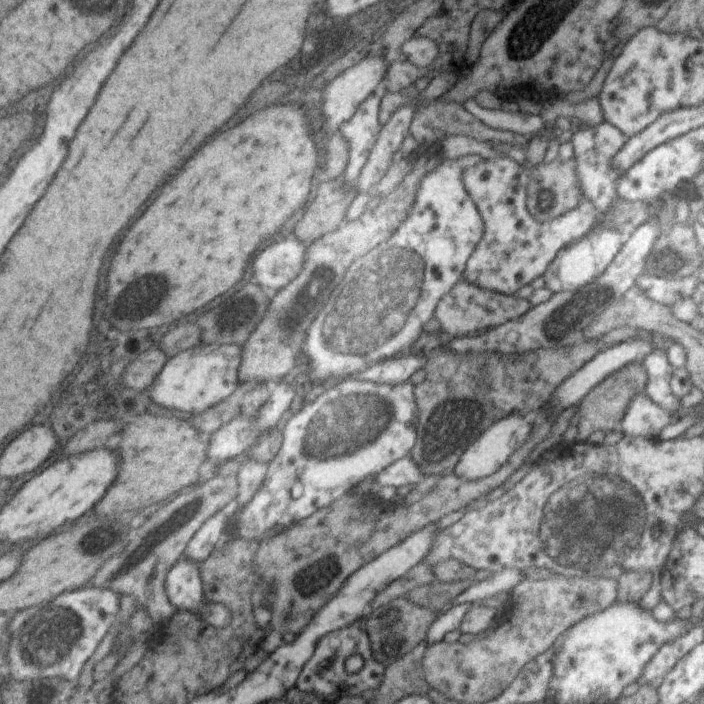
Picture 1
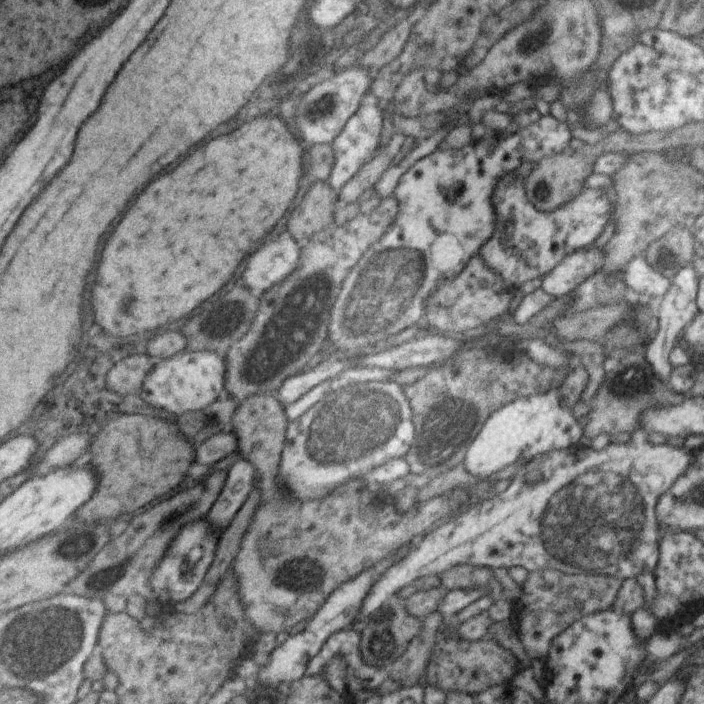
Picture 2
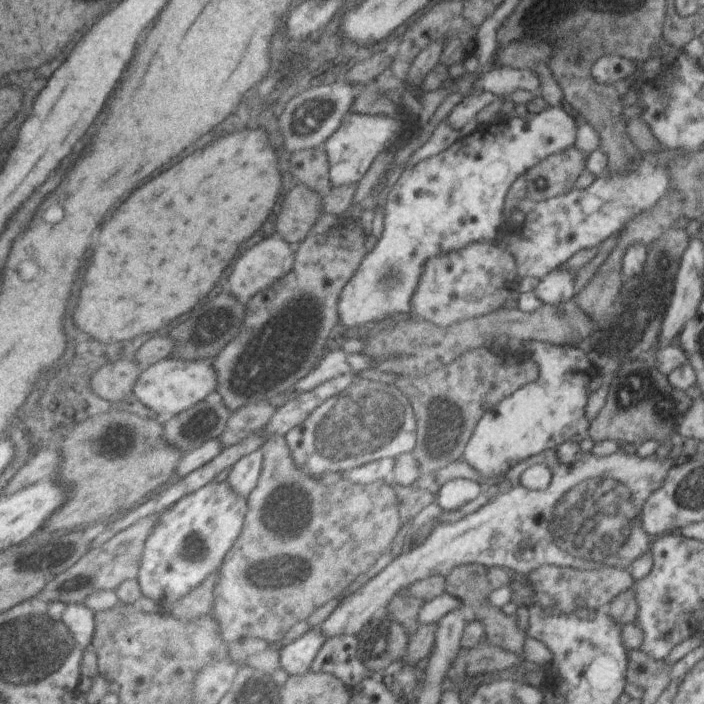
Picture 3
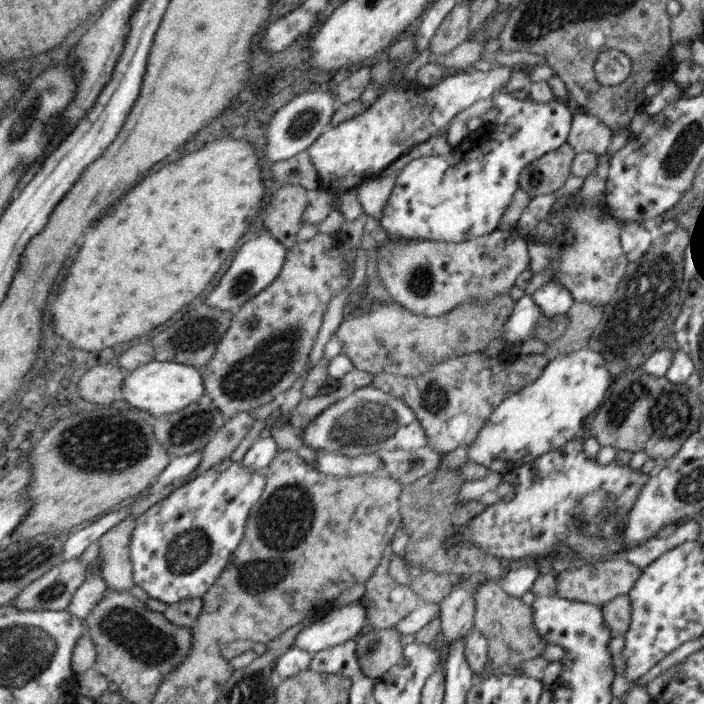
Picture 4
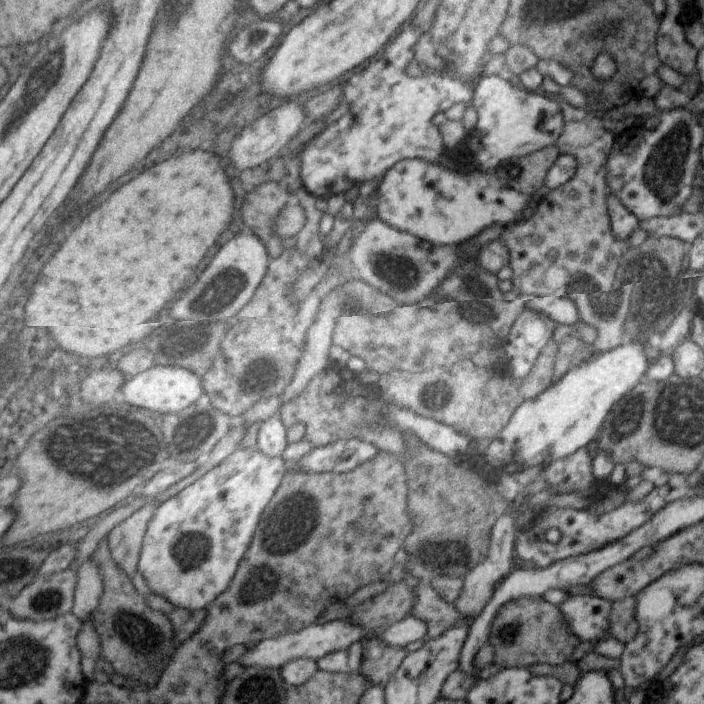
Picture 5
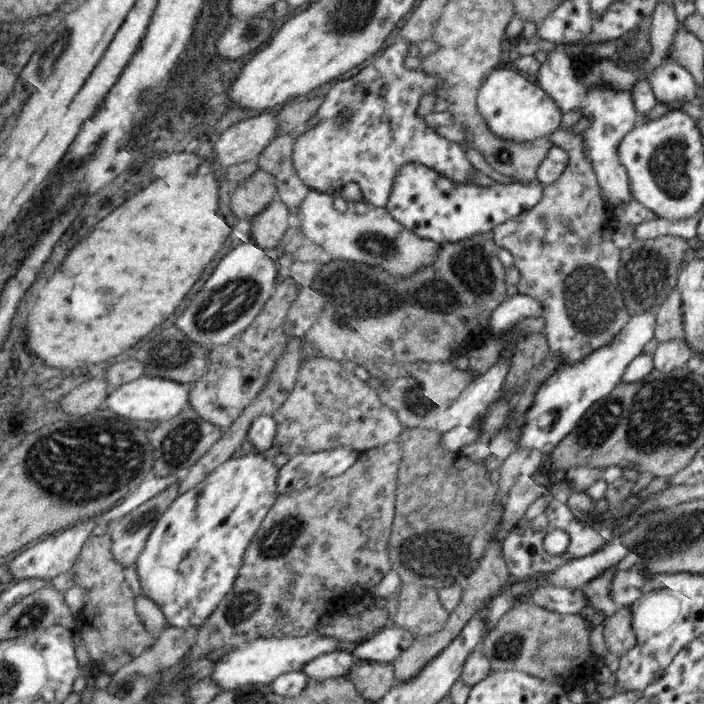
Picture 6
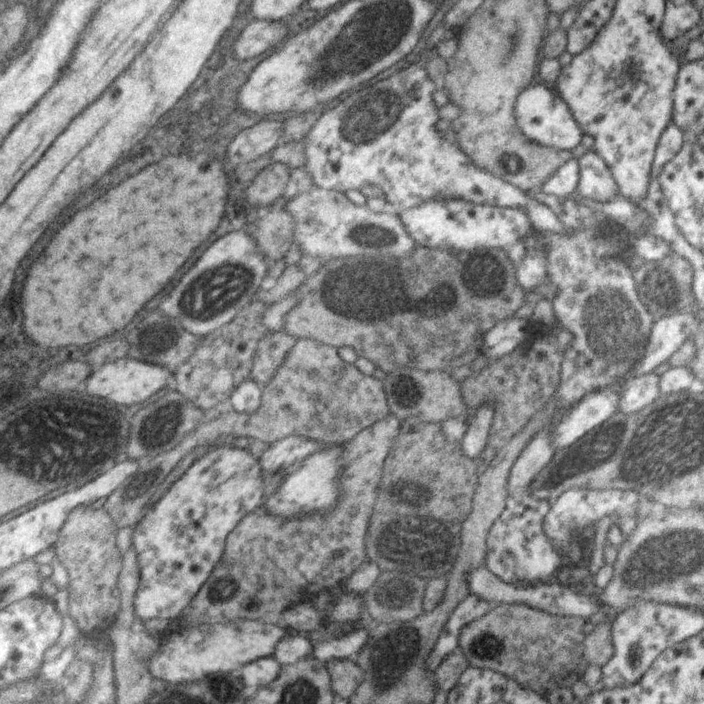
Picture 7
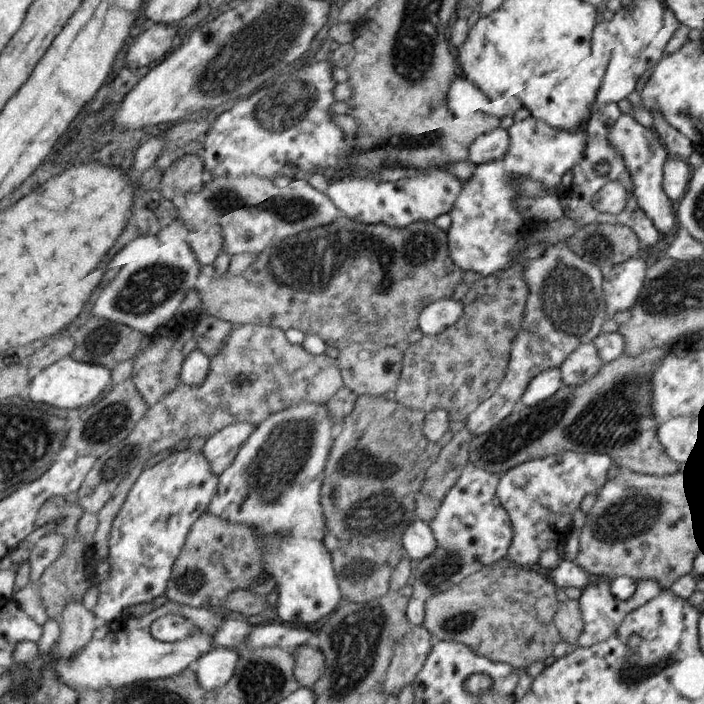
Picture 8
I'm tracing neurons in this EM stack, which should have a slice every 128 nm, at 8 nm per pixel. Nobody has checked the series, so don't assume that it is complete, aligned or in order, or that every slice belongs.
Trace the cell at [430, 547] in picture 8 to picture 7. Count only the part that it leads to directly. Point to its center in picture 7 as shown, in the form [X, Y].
[559, 599]

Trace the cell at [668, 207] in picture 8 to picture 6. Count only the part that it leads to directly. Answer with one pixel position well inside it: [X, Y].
[670, 172]

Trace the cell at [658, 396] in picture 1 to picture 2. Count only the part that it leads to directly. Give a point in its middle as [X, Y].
[679, 307]

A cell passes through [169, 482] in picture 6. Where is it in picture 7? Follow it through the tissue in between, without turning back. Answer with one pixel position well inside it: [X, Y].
[21, 539]

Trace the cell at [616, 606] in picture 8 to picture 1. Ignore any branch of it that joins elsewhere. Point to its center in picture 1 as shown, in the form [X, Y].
[698, 569]

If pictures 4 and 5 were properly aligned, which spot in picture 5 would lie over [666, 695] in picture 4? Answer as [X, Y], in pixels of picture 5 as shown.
[677, 694]

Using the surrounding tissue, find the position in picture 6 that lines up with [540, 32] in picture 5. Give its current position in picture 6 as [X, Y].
[543, 25]

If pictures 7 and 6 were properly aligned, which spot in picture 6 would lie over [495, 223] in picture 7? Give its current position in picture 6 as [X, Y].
[474, 214]

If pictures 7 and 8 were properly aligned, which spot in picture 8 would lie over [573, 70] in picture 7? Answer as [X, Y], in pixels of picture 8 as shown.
[484, 47]

